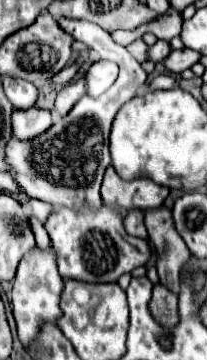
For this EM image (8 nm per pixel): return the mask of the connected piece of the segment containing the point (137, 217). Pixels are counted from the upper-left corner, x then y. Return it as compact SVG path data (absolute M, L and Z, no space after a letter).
M131 209L125 217L125 229L129 235L133 237L141 237L141 239L147 239L147 231L145 231L145 225L143 225L143 211L139 209Z

